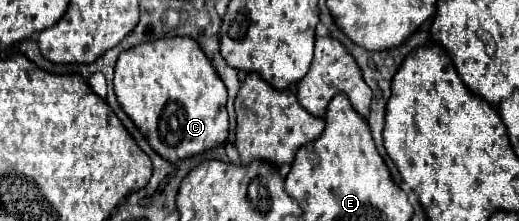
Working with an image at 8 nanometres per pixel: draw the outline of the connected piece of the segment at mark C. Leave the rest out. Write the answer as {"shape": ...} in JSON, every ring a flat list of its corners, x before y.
{"shape":[[170,37,122,51,114,67,114,91,150,147,170,163,214,149,228,139,226,87,194,39]]}

